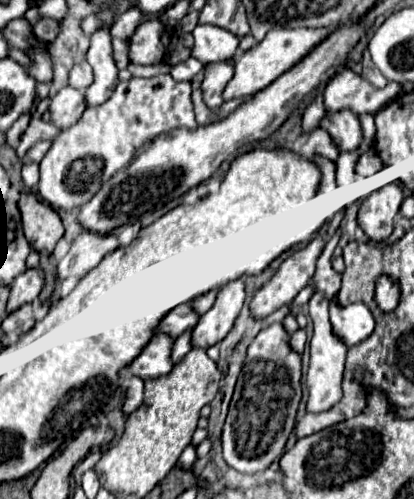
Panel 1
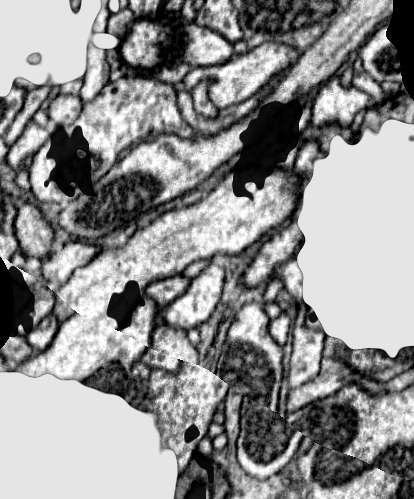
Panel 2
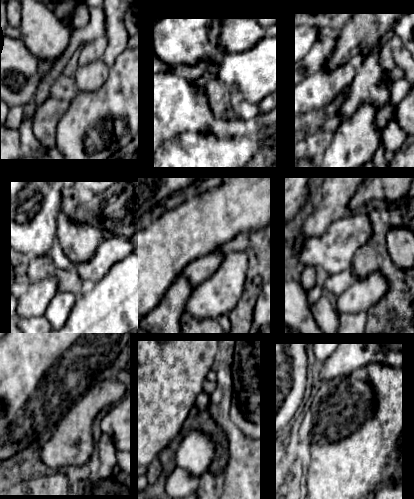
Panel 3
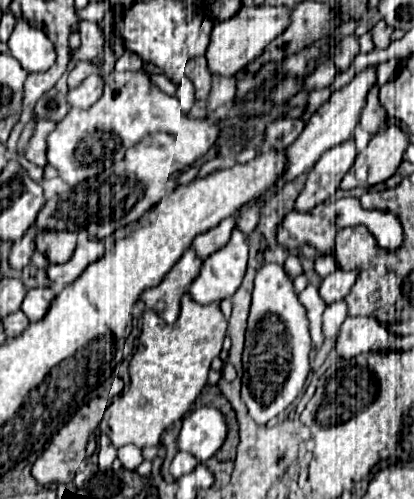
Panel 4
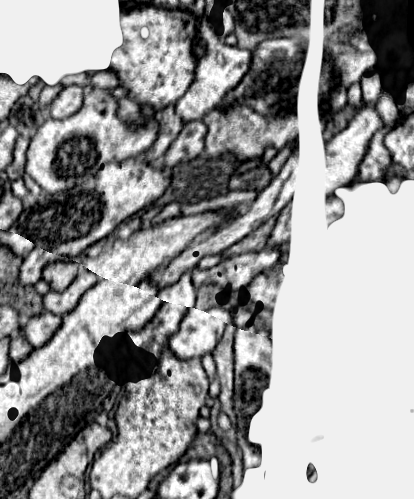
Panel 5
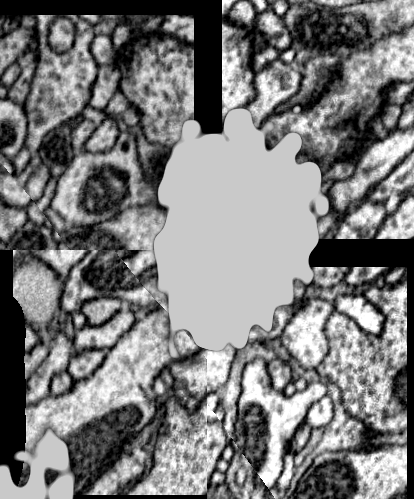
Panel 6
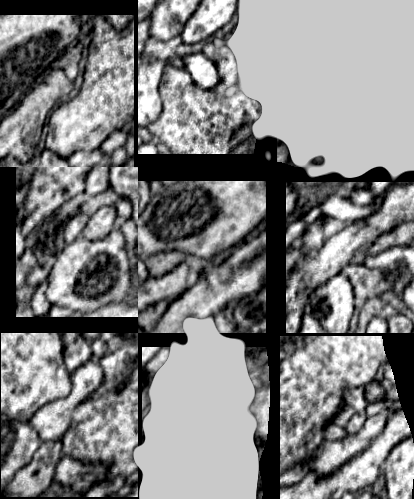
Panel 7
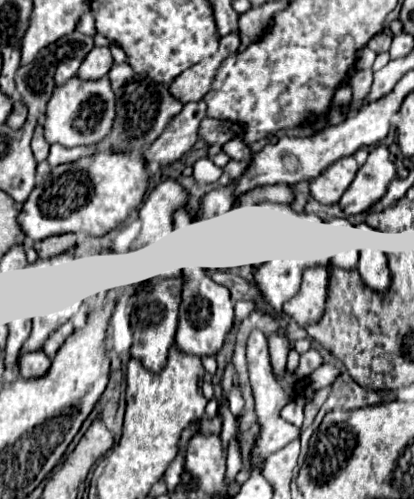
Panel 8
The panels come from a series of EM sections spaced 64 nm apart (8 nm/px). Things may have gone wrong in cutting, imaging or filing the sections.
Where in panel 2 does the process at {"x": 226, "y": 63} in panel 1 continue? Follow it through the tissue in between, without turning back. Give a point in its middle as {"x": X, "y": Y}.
{"x": 203, "y": 104}

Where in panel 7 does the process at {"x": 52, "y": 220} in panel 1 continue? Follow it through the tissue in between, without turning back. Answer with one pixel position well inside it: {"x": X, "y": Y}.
{"x": 162, "y": 263}

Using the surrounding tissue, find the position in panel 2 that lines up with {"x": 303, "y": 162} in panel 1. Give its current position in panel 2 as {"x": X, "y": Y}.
{"x": 294, "y": 166}

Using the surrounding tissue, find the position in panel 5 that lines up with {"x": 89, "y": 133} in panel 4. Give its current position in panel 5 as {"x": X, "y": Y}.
{"x": 64, "y": 147}

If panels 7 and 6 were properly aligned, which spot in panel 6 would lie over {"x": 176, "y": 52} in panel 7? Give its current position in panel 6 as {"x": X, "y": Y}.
{"x": 343, "y": 295}

